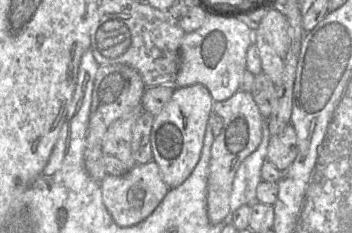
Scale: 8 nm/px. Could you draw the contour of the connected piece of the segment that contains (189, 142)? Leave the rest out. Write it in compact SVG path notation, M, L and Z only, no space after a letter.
M203 84L177 87L169 102L154 116L150 135L153 160L170 189L181 185L198 163L206 126L213 113L213 104L214 100Z

